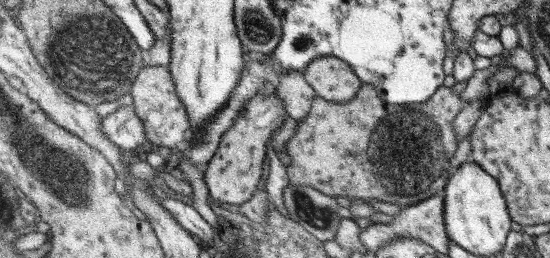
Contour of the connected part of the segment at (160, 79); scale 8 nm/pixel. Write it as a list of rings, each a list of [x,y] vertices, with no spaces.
[[[146,64],[131,87],[132,105],[137,115],[145,124],[145,133],[149,145],[154,149],[157,146],[168,147],[172,150],[179,149],[188,131],[191,129],[191,120],[185,104],[177,95],[176,83],[173,81],[172,70],[168,66],[150,66]]]

